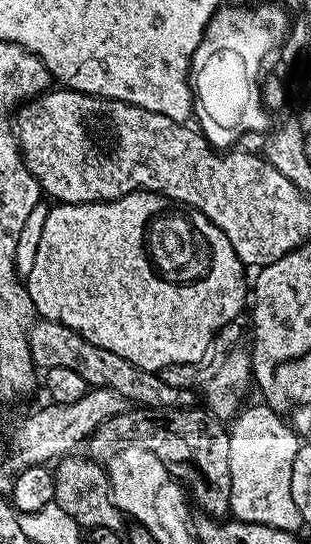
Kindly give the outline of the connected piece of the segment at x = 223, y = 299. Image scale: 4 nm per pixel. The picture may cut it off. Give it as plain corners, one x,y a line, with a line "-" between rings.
137,189
115,201
55,204
48,211
48,219
44,219
40,247
36,247
36,263
32,263
32,271
25,277
24,284
34,304
34,312
41,320
64,323
64,327
72,327
72,331
88,339
88,343
96,343
96,347
104,347
104,351
112,351
144,371
161,374
163,369
176,363
197,366
198,360
209,351
214,336
225,325
232,324
245,305
247,308
248,269
240,255
236,255
236,247
228,243
228,235
205,217
202,225
206,225
206,237
214,241
214,273
206,277
206,285
174,289
174,285
154,281
150,269
146,269
146,261
142,261
140,219
146,221
158,200
158,194

